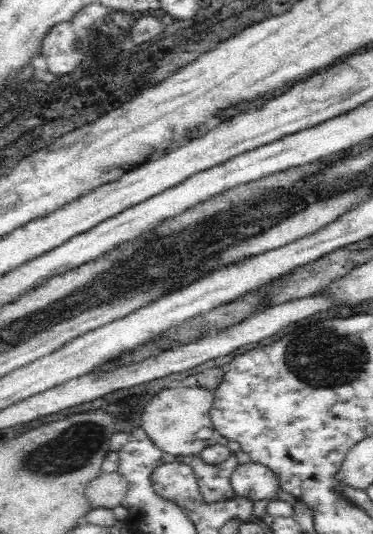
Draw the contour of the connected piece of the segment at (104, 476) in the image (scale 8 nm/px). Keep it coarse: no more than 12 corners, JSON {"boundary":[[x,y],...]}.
{"boundary":[[102,472],[86,488],[92,509],[122,505],[129,483],[118,472]]}

